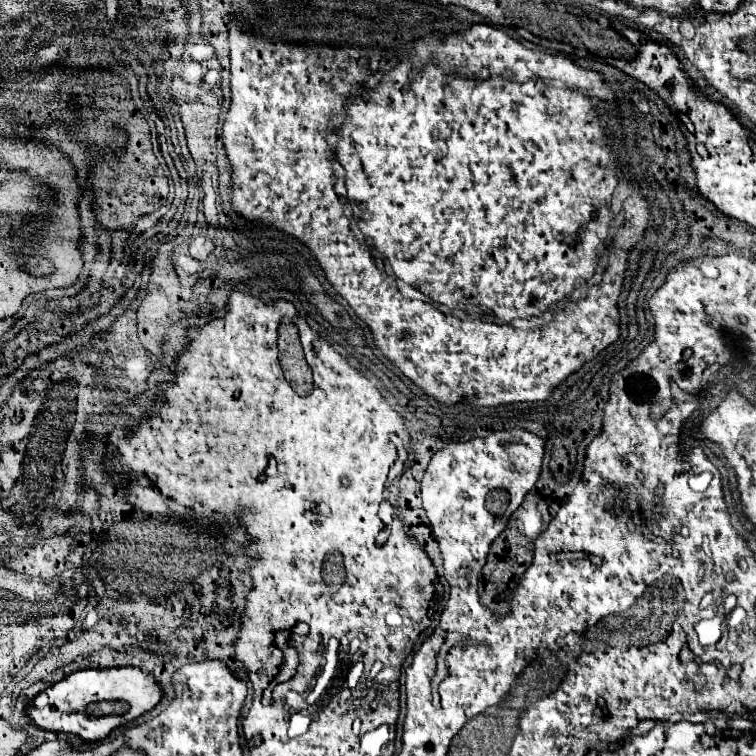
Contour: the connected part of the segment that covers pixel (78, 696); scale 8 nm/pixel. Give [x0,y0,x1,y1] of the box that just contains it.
[27,666,163,742]

